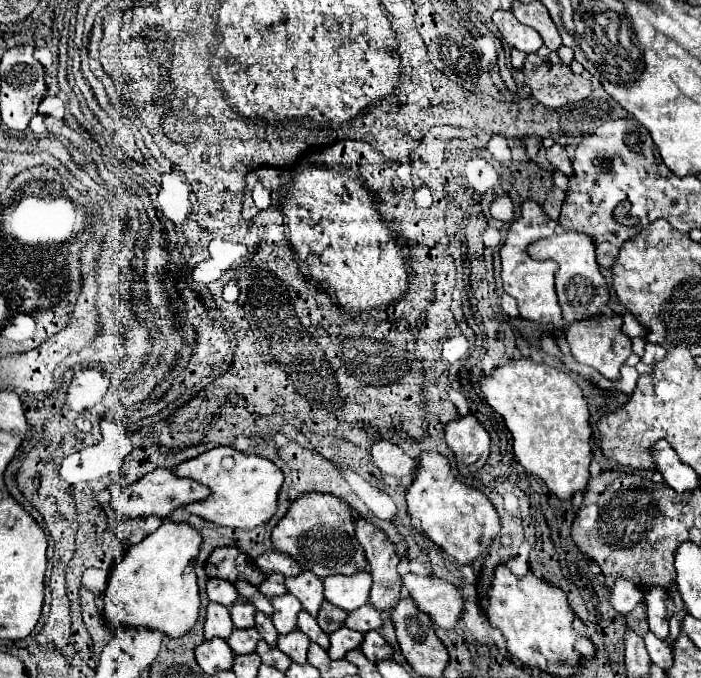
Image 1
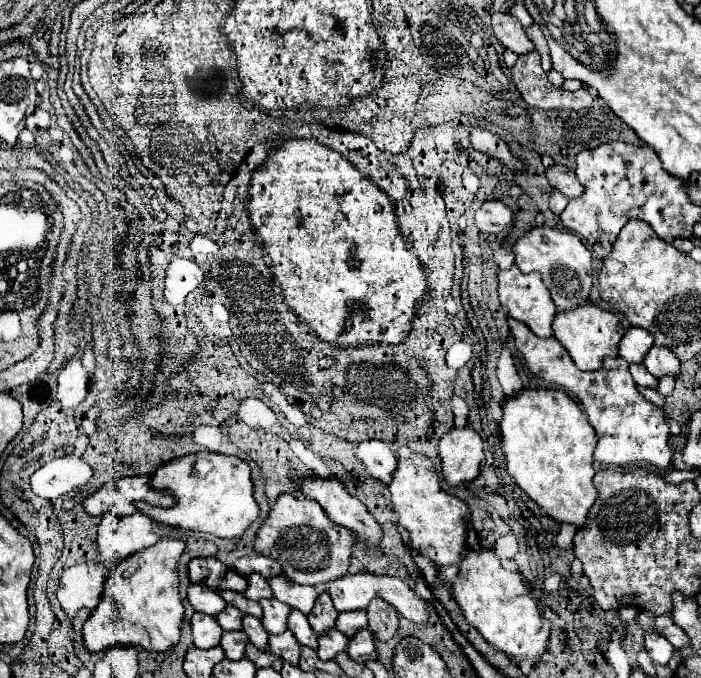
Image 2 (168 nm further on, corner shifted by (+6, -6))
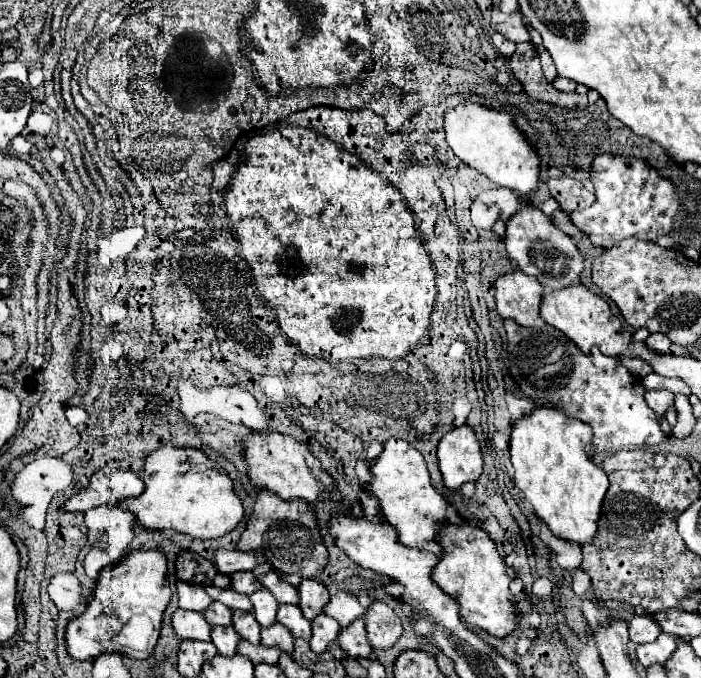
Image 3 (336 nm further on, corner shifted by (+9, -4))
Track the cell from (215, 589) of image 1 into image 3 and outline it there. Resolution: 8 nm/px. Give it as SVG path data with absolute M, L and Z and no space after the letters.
M176 582L176 590L180 596L178 606L184 610L204 612L212 604L212 598L206 594L204 586L198 586L194 582Z

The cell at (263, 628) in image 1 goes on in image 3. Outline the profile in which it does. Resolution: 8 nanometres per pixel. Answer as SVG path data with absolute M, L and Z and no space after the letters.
M234 610L234 614L232 614L232 626L250 644L260 644L260 624L256 622L256 618L250 612Z

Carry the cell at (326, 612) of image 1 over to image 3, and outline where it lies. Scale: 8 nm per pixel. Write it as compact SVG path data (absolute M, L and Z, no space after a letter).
M304 580L298 586L300 590L300 608L308 620L314 620L318 614L324 612L326 604L330 602L328 588L318 580Z

